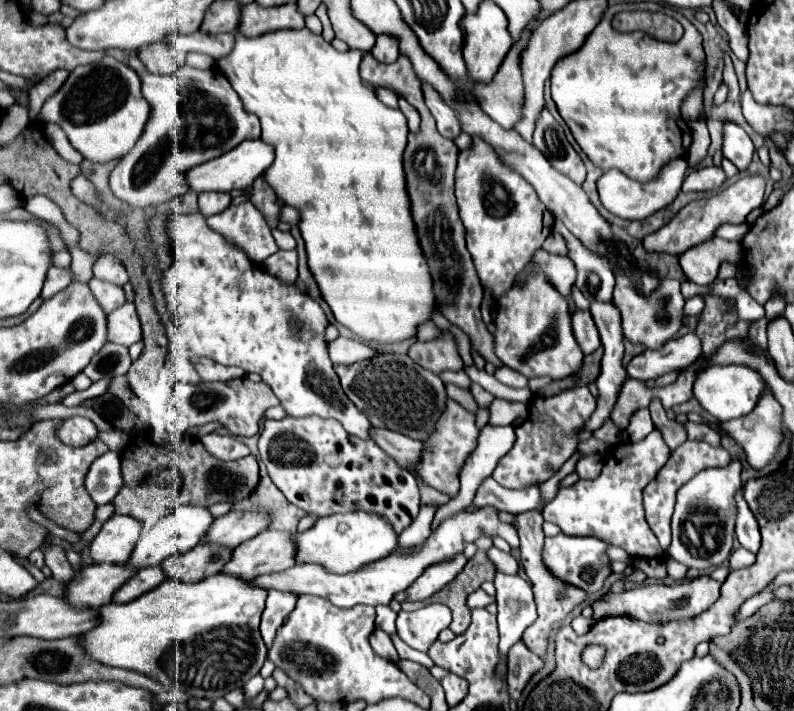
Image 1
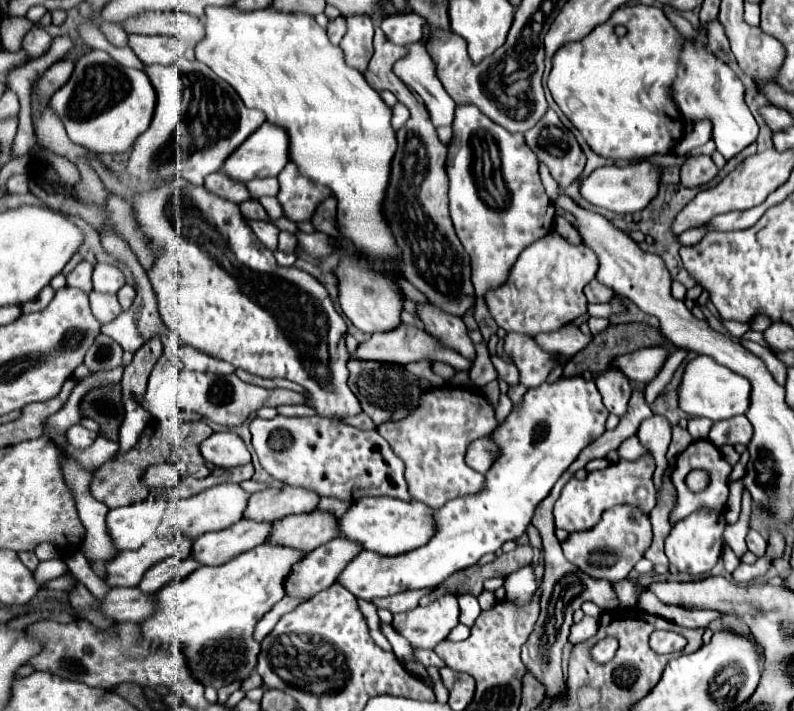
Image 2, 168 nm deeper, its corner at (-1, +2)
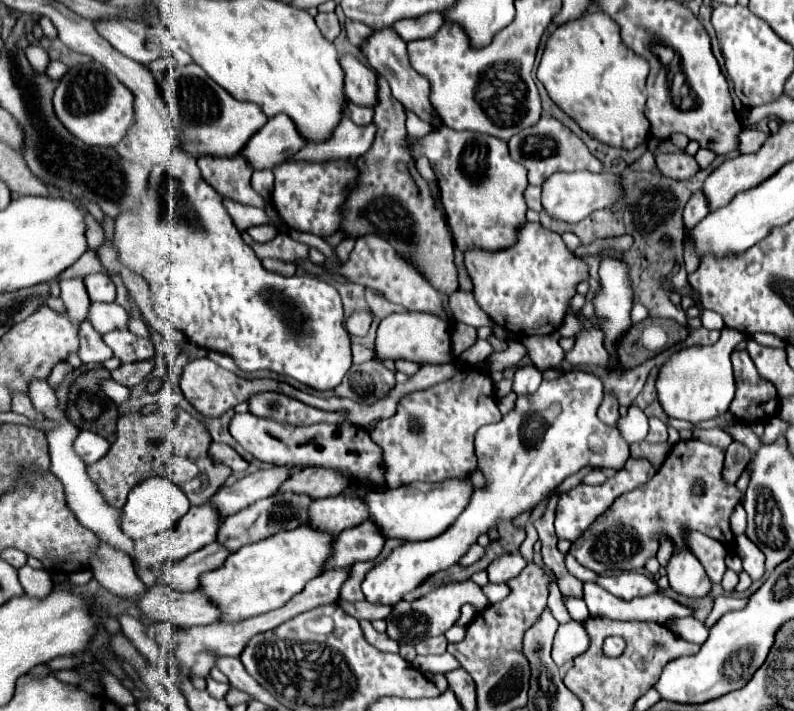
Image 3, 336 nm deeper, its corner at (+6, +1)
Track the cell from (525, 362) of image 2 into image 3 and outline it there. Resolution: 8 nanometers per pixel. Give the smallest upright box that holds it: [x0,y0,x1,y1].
[514,367,542,395]

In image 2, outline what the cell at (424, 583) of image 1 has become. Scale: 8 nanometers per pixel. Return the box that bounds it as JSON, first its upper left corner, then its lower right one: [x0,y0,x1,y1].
[373,588,435,614]

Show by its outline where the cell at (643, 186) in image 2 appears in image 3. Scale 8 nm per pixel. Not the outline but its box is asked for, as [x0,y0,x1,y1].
[542,171,620,223]

